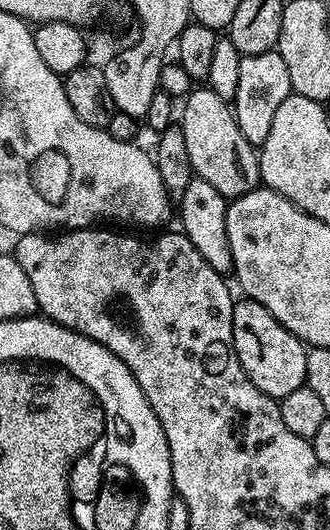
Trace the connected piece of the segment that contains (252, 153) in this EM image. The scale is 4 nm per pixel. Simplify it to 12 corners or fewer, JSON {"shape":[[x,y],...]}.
{"shape":[[190,90],[179,120],[192,174],[226,201],[261,183],[230,102]]}

